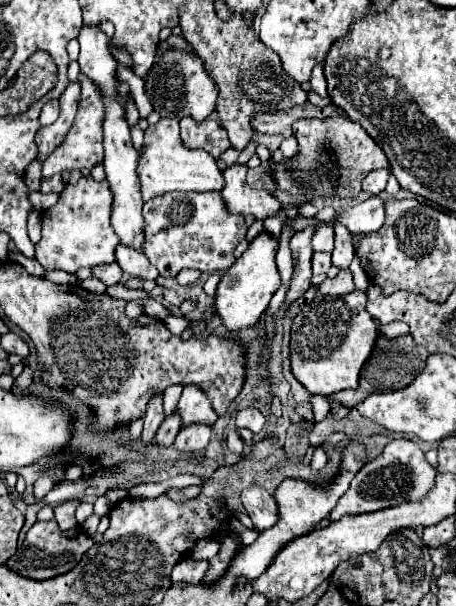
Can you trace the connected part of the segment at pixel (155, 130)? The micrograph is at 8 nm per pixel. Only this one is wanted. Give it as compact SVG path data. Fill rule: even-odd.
M175 117L159 119L157 125L145 129L145 143L137 159L137 177L141 181L143 201L151 201L171 191L221 191L223 185L223 173L215 157L205 153L205 149L189 149L181 143L179 121Z

